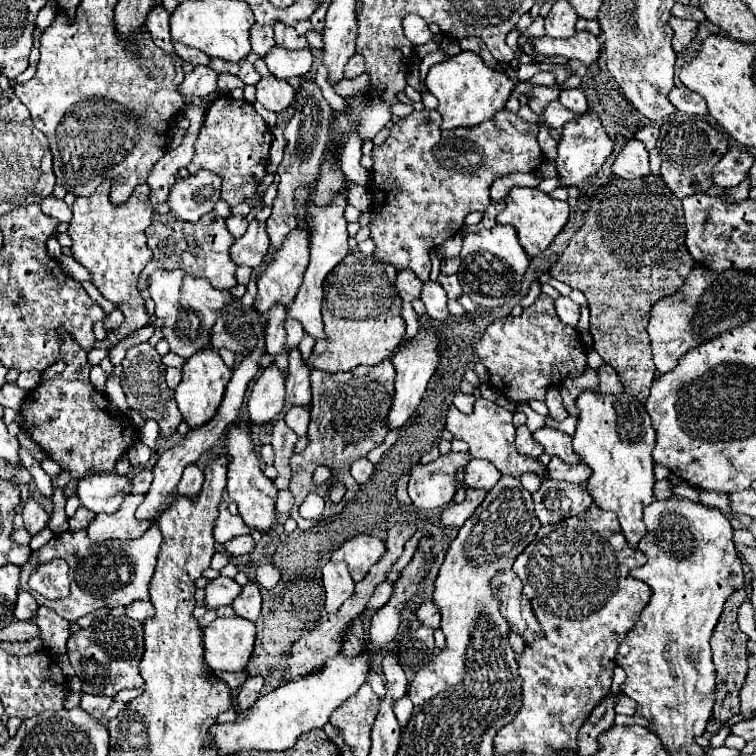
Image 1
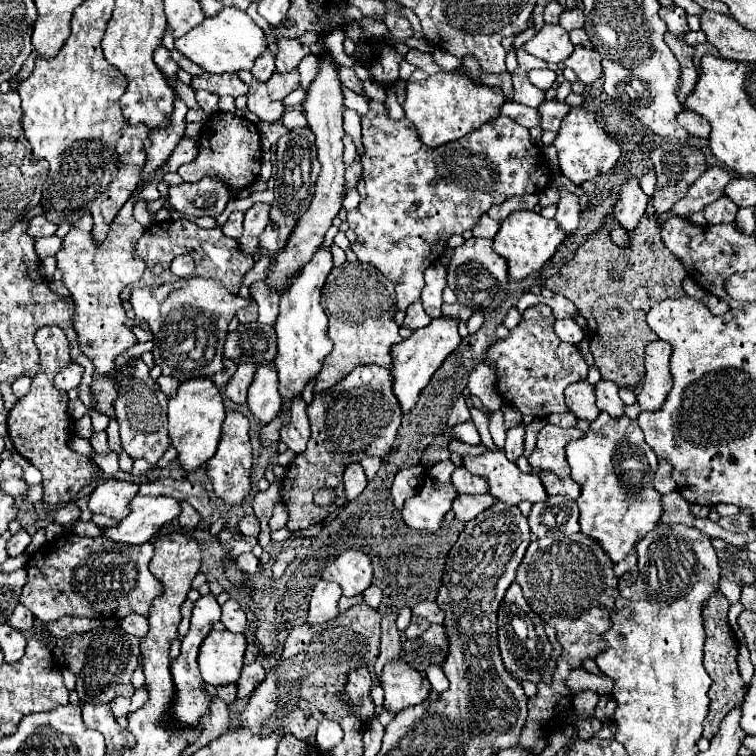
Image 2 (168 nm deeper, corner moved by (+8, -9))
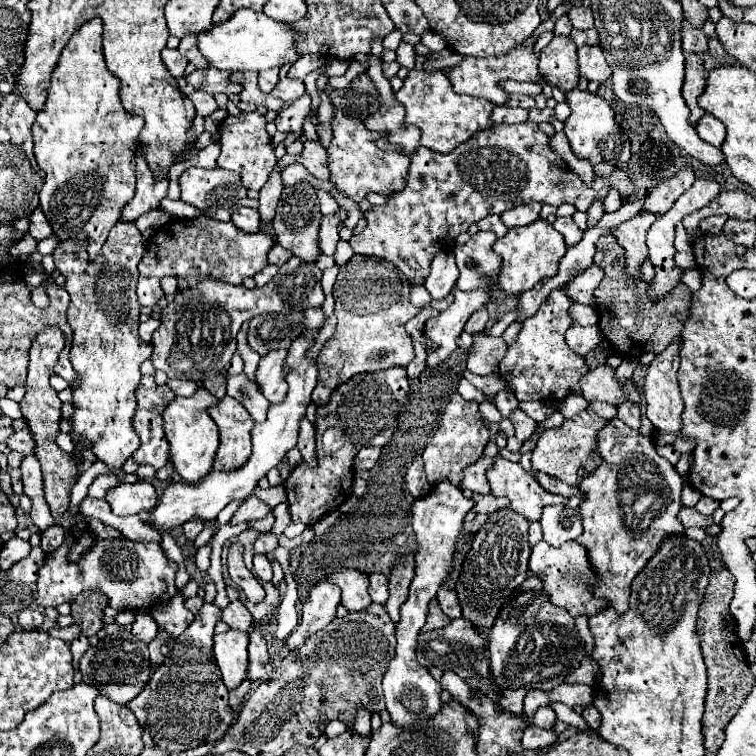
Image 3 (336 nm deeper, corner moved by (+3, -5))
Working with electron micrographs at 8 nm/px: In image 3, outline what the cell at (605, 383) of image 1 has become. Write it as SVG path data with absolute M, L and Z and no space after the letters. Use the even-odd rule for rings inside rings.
M628 401L618 407L618 419L624 421L630 429L640 429L640 407L638 405L630 405Z

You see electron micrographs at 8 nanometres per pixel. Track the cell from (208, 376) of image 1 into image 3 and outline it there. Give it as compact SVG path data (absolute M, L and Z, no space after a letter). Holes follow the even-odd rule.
M198 389L192 397L176 397L164 411L164 435L170 445L170 461L176 473L190 485L204 479L214 463L214 455L218 449L218 427L208 415L208 407L216 405L218 399L212 397L206 389Z

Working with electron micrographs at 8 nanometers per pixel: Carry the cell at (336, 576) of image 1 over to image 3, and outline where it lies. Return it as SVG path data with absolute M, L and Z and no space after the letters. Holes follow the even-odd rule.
M322 581L312 587L308 599L302 605L302 619L296 631L286 639L286 645L292 653L296 653L310 635L324 629L334 617L340 605L338 587L330 581Z

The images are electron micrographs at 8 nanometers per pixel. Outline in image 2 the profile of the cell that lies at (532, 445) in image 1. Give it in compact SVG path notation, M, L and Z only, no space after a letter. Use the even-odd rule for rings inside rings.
M517 425L513 429L507 429L505 455L509 461L517 461L517 457L523 455L523 437L525 437L525 425Z

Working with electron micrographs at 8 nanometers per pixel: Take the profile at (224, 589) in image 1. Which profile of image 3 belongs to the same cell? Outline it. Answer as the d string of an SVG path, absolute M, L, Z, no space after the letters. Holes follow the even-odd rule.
M204 603L188 629L172 641L170 655L152 673L142 693L128 703L140 727L168 753L220 741L234 721L234 711L228 705L228 689L222 683L212 651L214 625L218 621L220 609L214 603Z

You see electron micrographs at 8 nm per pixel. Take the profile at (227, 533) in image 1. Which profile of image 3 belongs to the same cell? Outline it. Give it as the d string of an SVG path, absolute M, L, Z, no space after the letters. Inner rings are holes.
M262 533L262 535L256 539L256 543L254 543L256 553L262 553L262 555L270 555L276 547L278 547L278 537L272 535L272 533Z

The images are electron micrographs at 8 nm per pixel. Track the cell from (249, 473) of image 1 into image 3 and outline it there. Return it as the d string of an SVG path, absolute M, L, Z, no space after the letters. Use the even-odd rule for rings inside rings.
M232 397L220 399L218 405L208 409L208 413L218 425L220 433L220 447L214 461L214 469L226 471L238 469L238 465L246 461L252 449L250 443L250 431L254 427L252 417L238 401L232 401Z

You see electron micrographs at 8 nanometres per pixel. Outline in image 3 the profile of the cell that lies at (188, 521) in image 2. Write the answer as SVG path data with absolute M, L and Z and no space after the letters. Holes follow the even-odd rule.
M188 521L188 523L184 523L184 535L186 535L188 541L194 541L202 529L204 529L202 521Z

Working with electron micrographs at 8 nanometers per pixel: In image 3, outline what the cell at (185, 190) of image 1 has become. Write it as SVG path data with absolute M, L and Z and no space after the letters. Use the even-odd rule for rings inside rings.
M188 167L180 177L182 201L198 209L232 209L234 203L248 195L242 179L234 171L220 167Z

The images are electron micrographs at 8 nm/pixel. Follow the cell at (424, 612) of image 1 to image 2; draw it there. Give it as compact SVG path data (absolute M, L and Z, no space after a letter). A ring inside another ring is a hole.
M433 601L417 603L417 605L413 607L413 615L415 615L415 617L423 617L423 619L427 619L429 623L443 623L443 619L445 619L445 613L441 613L441 609L439 609Z

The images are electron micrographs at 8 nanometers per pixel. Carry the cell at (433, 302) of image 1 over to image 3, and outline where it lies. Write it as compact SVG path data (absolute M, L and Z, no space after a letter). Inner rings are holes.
M444 249L432 261L432 271L426 277L426 289L432 299L444 299L458 281L458 267L454 263L454 253Z

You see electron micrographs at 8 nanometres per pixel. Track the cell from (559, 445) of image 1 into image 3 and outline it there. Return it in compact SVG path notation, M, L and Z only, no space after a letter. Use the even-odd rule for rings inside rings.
M582 411L578 413L576 417L572 419L564 419L564 423L560 427L554 427L554 429L546 429L534 451L532 451L532 467L534 471L542 471L542 473L548 473L556 479L562 479L566 481L568 485L578 485L580 483L580 475L578 471L584 469L584 473L592 473L602 457L598 455L598 431L602 427L606 427L606 419L598 417L596 413L588 413L588 411Z

